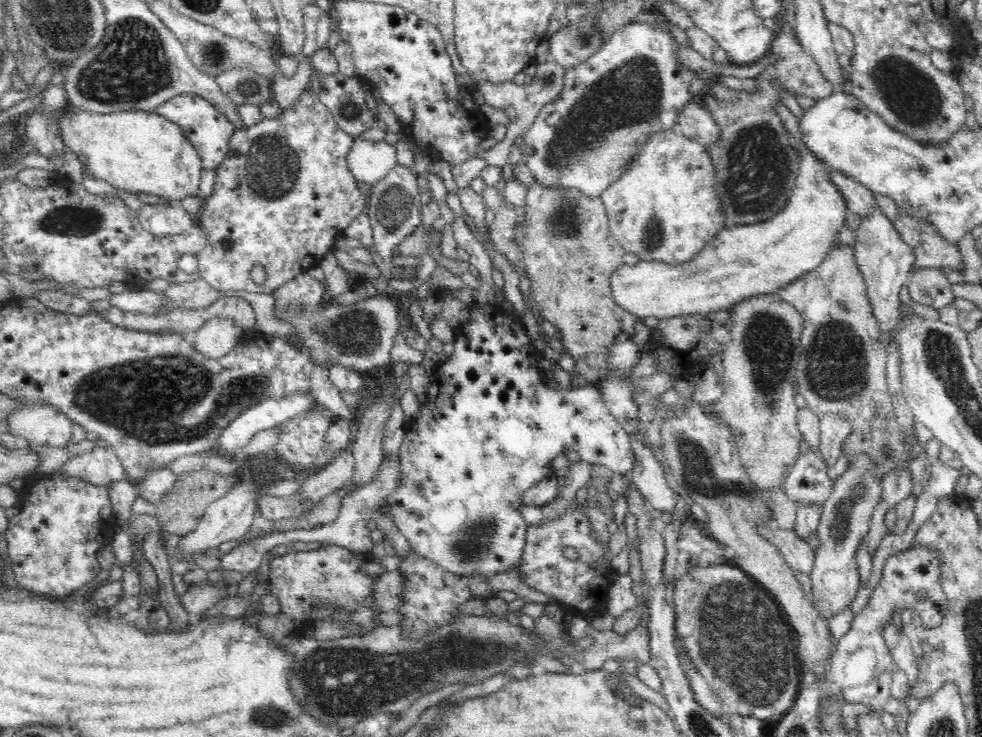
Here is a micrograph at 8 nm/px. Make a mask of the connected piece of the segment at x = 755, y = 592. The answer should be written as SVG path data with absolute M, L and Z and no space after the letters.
M690 565L684 574L682 574L674 582L674 611L676 612L675 631L677 637L682 643L682 649L686 651L686 657L690 659L691 665L706 679L710 690L717 696L717 698L726 706L731 714L740 715L742 717L749 716L759 719L760 721L772 720L776 717L784 716L789 708L792 708L798 692L805 684L802 676L800 663L798 662L796 648L796 640L794 632L789 625L788 619L779 608L779 604L771 597L771 594L748 576L740 567L720 566L720 565Z

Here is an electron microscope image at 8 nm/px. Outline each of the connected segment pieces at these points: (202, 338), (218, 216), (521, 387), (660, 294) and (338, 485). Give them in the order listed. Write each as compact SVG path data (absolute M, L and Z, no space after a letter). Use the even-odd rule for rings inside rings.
M214 316L207 320L204 326L200 326L195 333L194 348L206 359L218 360L234 350L244 330L231 318Z
M306 88L306 92L300 96L298 104L294 105L293 108L284 109L280 116L270 120L263 119L255 126L236 130L231 139L231 148L235 152L232 155L226 156L225 162L222 162L217 169L214 189L212 194L204 200L206 205L203 206L204 210L200 214L202 228L206 232L206 235L208 235L208 245L204 248L203 252L197 255L199 264L198 276L202 277L210 286L222 292L227 290L246 290L248 292L258 292L264 296L264 294L272 294L277 288L280 288L300 273L306 273L312 266L319 265L324 255L334 250L335 243L339 239L346 238L344 230L352 224L353 220L356 220L357 216L360 216L362 212L366 212L367 210L368 195L367 193L360 192L358 189L357 181L351 174L346 160L355 139L338 127L338 123L335 122L333 115L327 110L327 106L318 99L310 88ZM256 264L264 267L265 281L263 284L257 284L250 277L252 266L256 266Z
M500 304L484 305L484 310L480 312L480 306L471 306L472 316L468 319L468 324L464 322L464 330L462 332L455 333L456 350L450 354L450 356L440 361L434 370L430 374L431 386L427 392L427 399L424 404L420 407L420 416L408 422L405 429L405 437L402 441L401 447L399 448L399 454L396 454L394 458L385 458L382 460L382 464L378 466L378 474L376 478L366 484L366 486L359 488L352 492L351 496L345 496L341 500L341 508L339 515L335 518L335 521L331 523L318 525L312 527L309 530L306 529L290 529L286 532L270 532L266 533L262 537L257 537L253 540L240 540L240 545L235 546L230 552L220 556L220 563L218 569L222 573L227 571L232 572L244 572L248 574L256 569L259 569L263 562L267 562L266 554L270 553L270 550L284 550L286 544L290 542L330 542L332 545L343 546L353 552L362 553L369 555L371 548L375 545L372 543L370 538L370 529L368 529L368 521L371 519L373 512L380 508L382 504L389 504L391 515L393 516L394 522L400 532L406 536L411 548L416 554L435 562L438 566L444 568L452 574L456 574L466 579L469 576L488 576L488 574L498 574L498 572L506 572L510 570L512 566L518 566L521 564L522 554L524 554L524 546L526 546L526 530L530 525L526 522L526 519L522 517L520 509L520 495L524 494L529 488L532 488L534 484L538 484L543 478L554 476L554 470L552 462L554 458L559 454L562 454L564 448L572 448L578 454L581 460L587 462L590 465L601 464L604 465L614 473L620 473L621 475L628 475L636 462L636 455L634 455L634 449L632 449L632 443L630 443L629 433L624 430L624 427L610 414L608 407L604 405L602 395L599 388L596 385L590 385L585 383L577 383L571 390L554 390L547 386L547 381L540 372L538 362L542 360L544 355L542 352L535 349L533 343L530 341L528 335L526 335L526 328L522 326L520 320L514 320L510 318L508 313L505 313L505 309Z
M782 102L774 104L774 111L778 113L778 117L782 119L784 127L788 130L800 160L795 188L787 200L786 206L776 216L770 220L762 221L760 224L736 225L721 229L719 234L696 257L684 264L654 260L640 260L632 266L622 263L612 272L610 279L611 295L620 308L636 315L638 319L648 318L648 316L664 319L722 311L746 298L774 293L822 264L834 246L834 240L838 238L840 229L845 227L846 216L849 214L847 206L840 191L832 184L831 171L814 157L814 153L806 149L804 135L800 133L799 119Z
M350 444L339 451L337 457L320 472L313 473L302 482L299 494L304 500L322 500L324 496L341 489L354 474L355 458Z

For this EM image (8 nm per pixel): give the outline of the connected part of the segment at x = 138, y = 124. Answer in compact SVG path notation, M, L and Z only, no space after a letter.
M66 108L58 123L62 141L84 163L86 173L93 179L104 180L117 190L162 196L172 203L197 196L202 161L178 124L144 110L112 114L76 112L72 116L70 111Z

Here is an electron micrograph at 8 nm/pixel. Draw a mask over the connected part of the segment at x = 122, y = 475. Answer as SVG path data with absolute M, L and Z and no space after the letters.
M110 445L106 448L96 446L90 452L73 456L58 471L65 478L77 478L94 486L107 487L112 482L125 480L127 476L124 465Z

